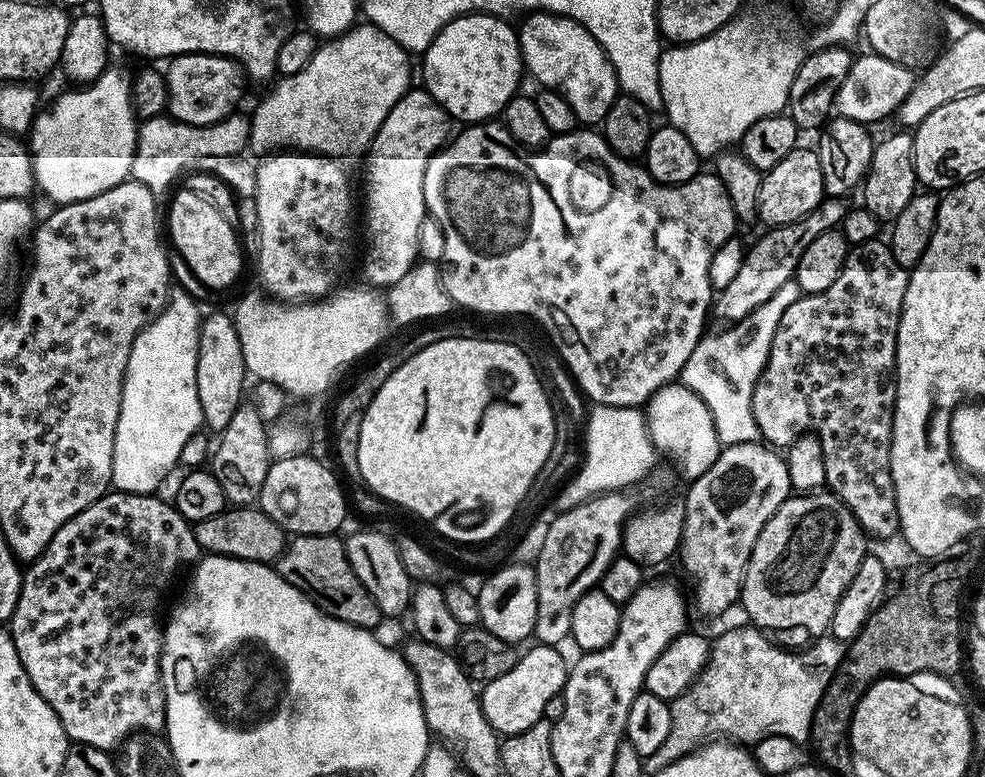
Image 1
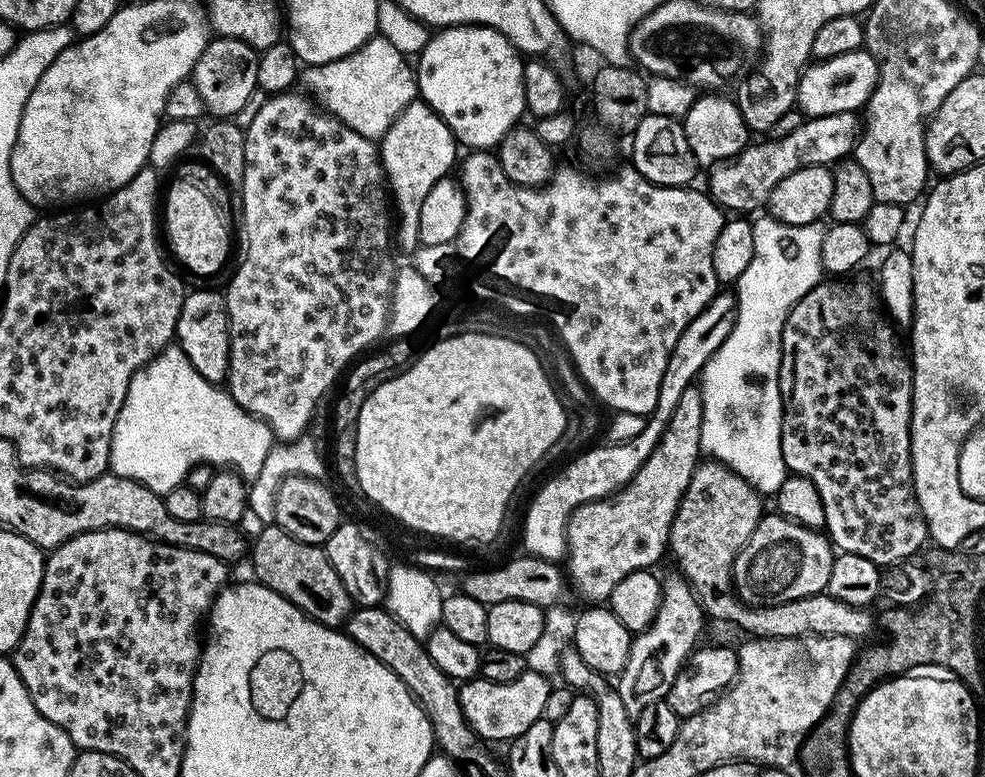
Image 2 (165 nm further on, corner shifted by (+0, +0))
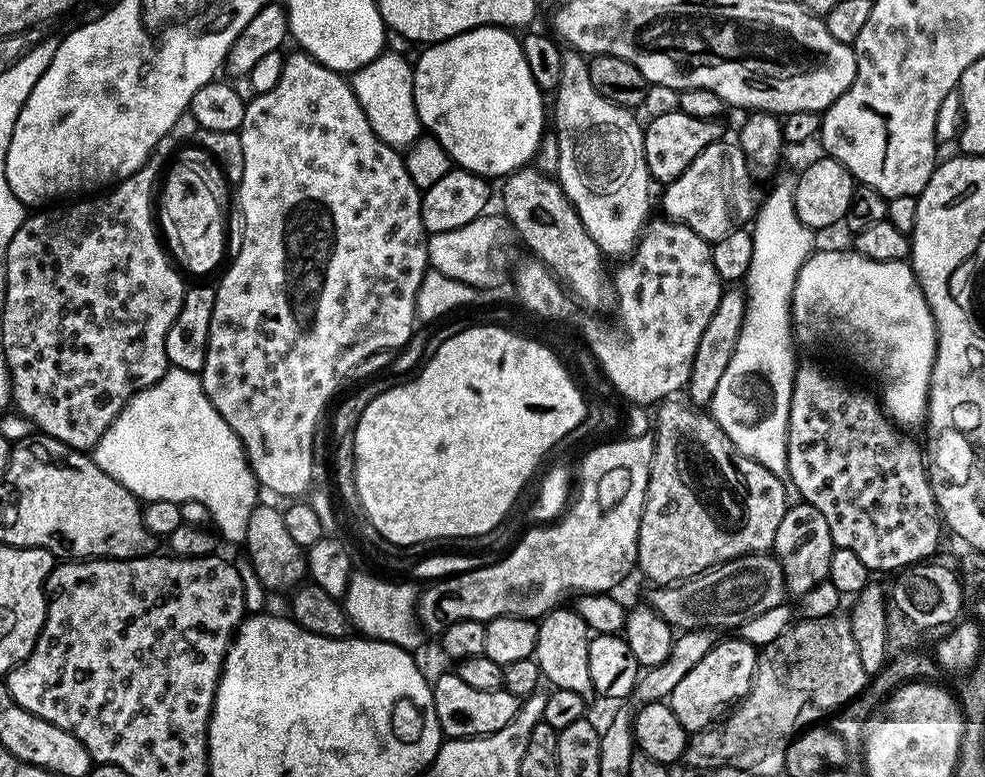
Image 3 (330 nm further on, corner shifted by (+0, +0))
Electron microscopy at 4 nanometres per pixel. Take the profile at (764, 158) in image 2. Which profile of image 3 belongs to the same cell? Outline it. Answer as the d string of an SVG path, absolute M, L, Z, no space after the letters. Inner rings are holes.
M717 142L706 146L690 166L678 178L667 181L664 188L664 212L663 215L670 220L678 220L681 224L690 226L694 234L698 234L703 240L715 242L726 238L735 228L743 228L755 217L758 211L758 196L752 189L754 177L748 171L748 160L744 156L744 151L740 149L739 143L724 144Z

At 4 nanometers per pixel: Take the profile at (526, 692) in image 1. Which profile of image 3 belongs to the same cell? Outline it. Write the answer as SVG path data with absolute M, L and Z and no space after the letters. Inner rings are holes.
M448 670L437 680L431 681L434 698L434 714L440 723L440 731L449 740L468 740L471 736L489 736L502 726L506 726L518 714L521 697L504 691L503 687L494 690L478 690L474 686L466 686L455 671Z

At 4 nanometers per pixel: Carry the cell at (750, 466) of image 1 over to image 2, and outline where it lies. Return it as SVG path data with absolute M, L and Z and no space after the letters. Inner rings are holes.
M665 575L660 589L658 614L654 622L646 626L646 630L633 635L626 666L614 684L614 691L620 695L633 718L642 714L646 706L654 706L654 702L668 699L670 686L674 686L674 678L678 678L680 667L697 647L696 639L704 628L704 622L706 623L706 615L692 585L683 575Z

